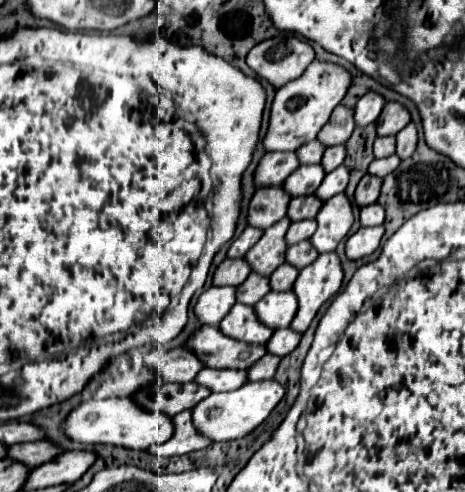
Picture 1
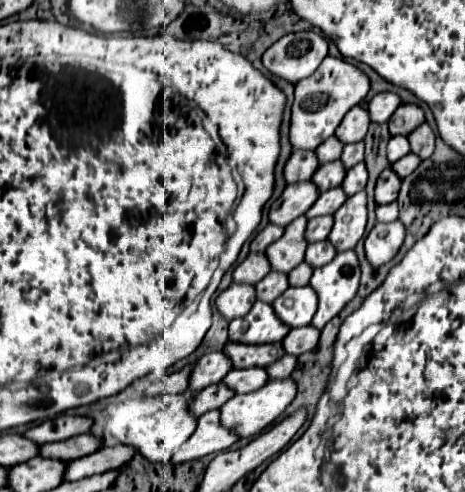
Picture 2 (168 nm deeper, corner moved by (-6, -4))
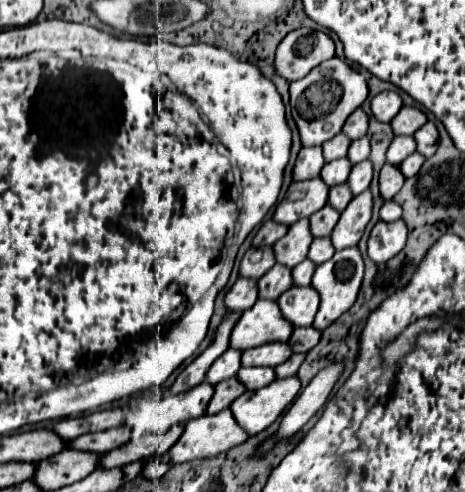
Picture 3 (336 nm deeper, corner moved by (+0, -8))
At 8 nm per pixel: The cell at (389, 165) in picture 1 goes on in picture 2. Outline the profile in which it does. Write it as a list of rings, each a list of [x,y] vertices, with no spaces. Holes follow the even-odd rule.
[[[406,154],[406,156],[402,156],[398,162],[394,162],[392,168],[394,168],[394,172],[396,172],[400,178],[404,178],[404,176],[408,176],[410,172],[414,172],[414,170],[418,168],[420,162],[422,162],[422,160],[420,160],[418,156]]]

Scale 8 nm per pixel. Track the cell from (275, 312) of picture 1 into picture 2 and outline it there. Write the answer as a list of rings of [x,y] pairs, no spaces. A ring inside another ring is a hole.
[[[310,286],[302,288],[288,288],[278,300],[272,302],[272,308],[276,316],[290,328],[300,328],[310,324],[314,312],[316,312],[316,292]]]

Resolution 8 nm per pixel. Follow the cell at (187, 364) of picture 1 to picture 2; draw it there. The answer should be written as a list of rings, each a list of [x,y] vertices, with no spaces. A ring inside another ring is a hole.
[[[222,352],[204,354],[200,360],[196,360],[196,364],[190,372],[188,390],[198,392],[210,384],[218,384],[230,370],[232,370],[232,364]]]

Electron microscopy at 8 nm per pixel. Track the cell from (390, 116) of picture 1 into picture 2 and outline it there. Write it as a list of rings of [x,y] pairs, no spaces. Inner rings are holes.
[[[400,104],[394,112],[394,116],[390,116],[388,120],[388,128],[390,134],[402,134],[408,136],[414,128],[418,128],[424,122],[424,112],[422,108],[418,108],[416,104]]]

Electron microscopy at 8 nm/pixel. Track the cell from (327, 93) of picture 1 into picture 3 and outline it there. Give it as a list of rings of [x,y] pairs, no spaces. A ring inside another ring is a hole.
[[[330,58],[310,70],[310,74],[302,80],[290,82],[290,106],[300,130],[302,146],[322,146],[326,140],[334,138],[342,130],[346,118],[362,106],[366,96],[368,86],[364,76],[340,58]]]

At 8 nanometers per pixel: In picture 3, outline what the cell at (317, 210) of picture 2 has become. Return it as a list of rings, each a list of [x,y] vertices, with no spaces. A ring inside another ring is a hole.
[[[338,184],[334,188],[330,188],[330,196],[328,196],[328,204],[334,206],[338,212],[342,212],[352,200],[352,192],[348,188],[348,184]]]

